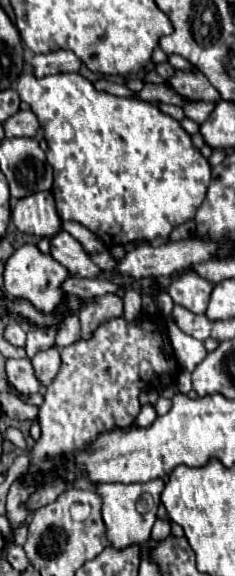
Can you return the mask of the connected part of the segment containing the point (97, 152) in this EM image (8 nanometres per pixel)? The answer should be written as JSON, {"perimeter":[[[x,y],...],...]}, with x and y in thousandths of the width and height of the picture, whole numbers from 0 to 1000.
{"perimeter":[[[119,116],[68,144],[68,158],[85,161],[85,172],[128,179],[136,193],[153,196],[153,203],[170,207],[170,217],[187,224],[187,241],[204,248],[204,262],[196,273],[213,280],[213,286],[230,290],[230,345],[247,356],[247,373],[264,377],[264,384],[323,384],[340,391],[357,391],[366,398],[400,401],[400,408],[417,415],[434,415],[443,425],[536,425],[562,418],[655,418],[664,411],[715,411],[732,405],[740,394],[826,380],[843,356],[868,349],[877,332],[885,332],[885,318],[894,318],[894,286],[885,276],[868,276],[851,269],[851,262],[834,262],[817,255],[809,234],[766,220],[766,214],[749,207],[732,207],[723,200],[689,196],[664,182],[647,179],[613,179],[613,175],[579,175],[579,172],[545,172],[545,168],[485,168],[468,161],[443,158],[409,158],[400,148],[349,134],[340,127],[238,127],[238,130],[196,130],[179,137],[162,137],[145,130],[145,120]]]}

